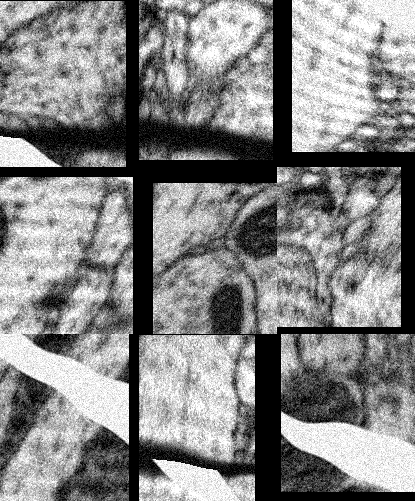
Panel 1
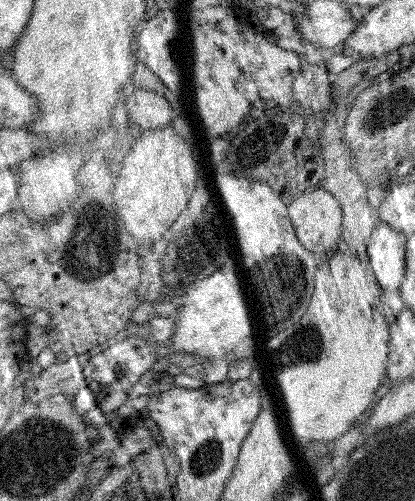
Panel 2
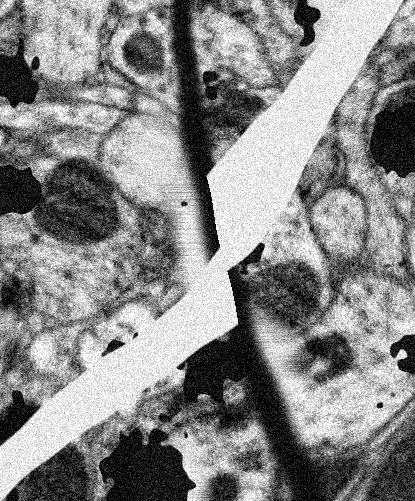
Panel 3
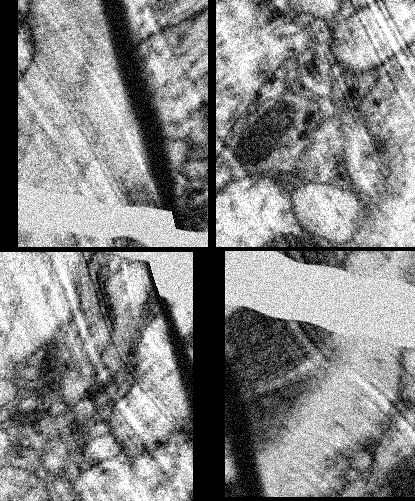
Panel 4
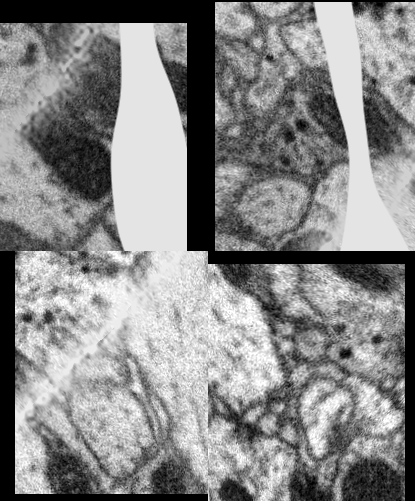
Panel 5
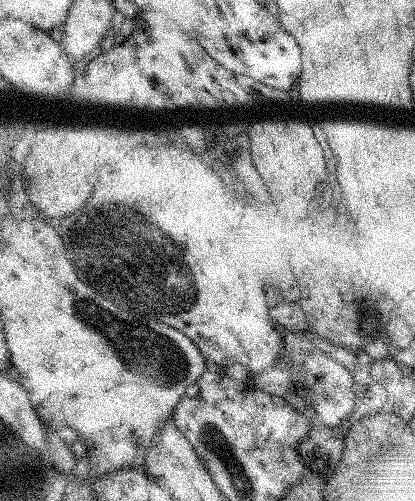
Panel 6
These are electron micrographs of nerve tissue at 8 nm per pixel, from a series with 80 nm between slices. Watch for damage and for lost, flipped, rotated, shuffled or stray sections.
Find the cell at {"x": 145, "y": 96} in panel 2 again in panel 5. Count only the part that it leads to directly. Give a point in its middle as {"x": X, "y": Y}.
{"x": 106, "y": 369}

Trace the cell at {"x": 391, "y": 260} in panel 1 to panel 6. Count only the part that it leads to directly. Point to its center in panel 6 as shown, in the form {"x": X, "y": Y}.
{"x": 243, "y": 442}

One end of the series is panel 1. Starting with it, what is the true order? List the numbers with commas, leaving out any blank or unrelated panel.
1, 4, 6, 5, 2, 3

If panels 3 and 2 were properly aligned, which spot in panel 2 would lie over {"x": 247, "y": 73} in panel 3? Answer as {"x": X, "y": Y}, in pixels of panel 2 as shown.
{"x": 275, "y": 96}

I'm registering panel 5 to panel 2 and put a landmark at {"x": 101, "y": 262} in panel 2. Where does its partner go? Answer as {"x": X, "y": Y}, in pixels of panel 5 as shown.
{"x": 358, "y": 275}

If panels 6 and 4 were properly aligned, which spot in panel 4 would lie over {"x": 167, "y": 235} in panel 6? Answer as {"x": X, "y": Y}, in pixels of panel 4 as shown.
{"x": 232, "y": 312}

